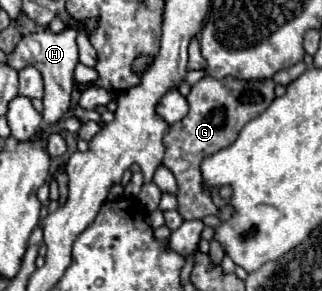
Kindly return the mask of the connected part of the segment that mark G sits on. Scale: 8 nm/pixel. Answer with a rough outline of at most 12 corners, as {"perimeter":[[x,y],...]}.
{"perimeter":[[204,76],[170,124],[184,220],[218,216],[200,162],[274,100],[272,80]]}

